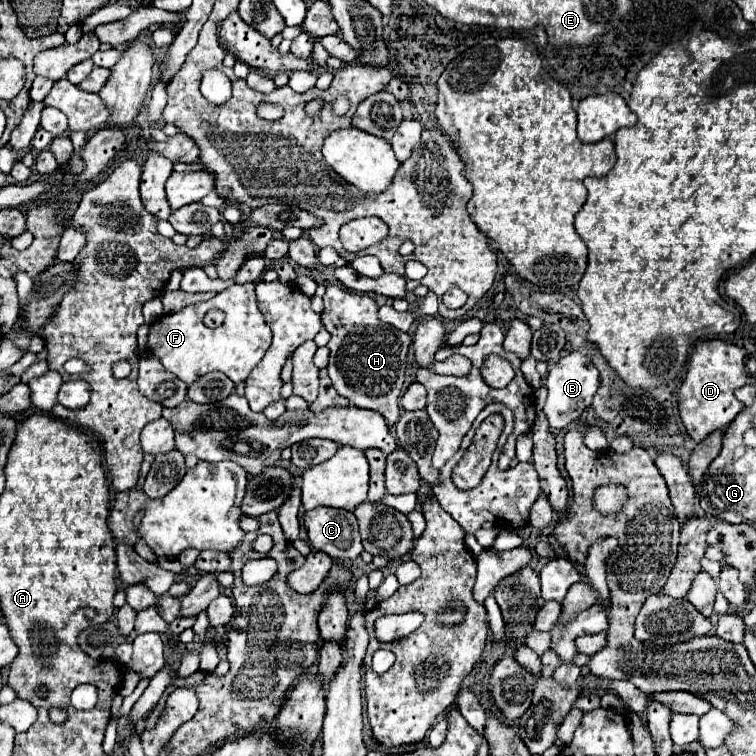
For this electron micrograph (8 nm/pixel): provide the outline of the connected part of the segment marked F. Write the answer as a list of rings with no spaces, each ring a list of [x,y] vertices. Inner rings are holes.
[[[233,284],[207,302],[197,302],[175,314],[159,318],[151,326],[147,350],[155,354],[161,360],[161,364],[185,384],[193,384],[199,376],[213,370],[227,374],[235,384],[239,384],[259,364],[269,344],[271,344],[271,328],[267,326],[263,314],[257,308],[255,284],[245,286]],[[211,308],[219,308],[225,312],[225,322],[213,330],[205,328],[203,324],[203,316]]]

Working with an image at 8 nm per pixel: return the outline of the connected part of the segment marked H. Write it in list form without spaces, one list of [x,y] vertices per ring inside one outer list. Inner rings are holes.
[[[325,278],[319,284],[325,284],[327,288],[323,296],[325,310],[321,314],[321,320],[323,326],[331,332],[331,340],[327,344],[327,348],[331,350],[327,370],[333,388],[339,392],[339,396],[347,398],[351,406],[379,412],[391,428],[401,416],[399,396],[405,382],[411,336],[381,322],[377,316],[377,302],[371,296],[349,292],[347,288],[331,284]]]

